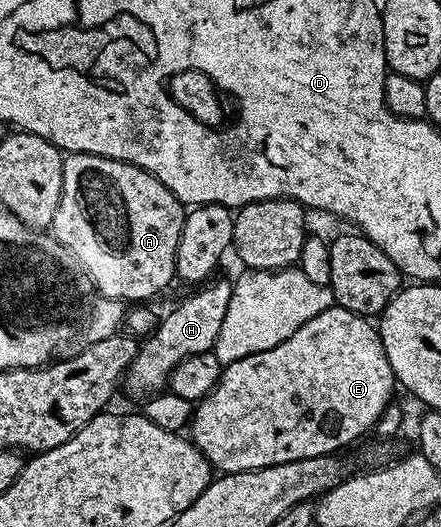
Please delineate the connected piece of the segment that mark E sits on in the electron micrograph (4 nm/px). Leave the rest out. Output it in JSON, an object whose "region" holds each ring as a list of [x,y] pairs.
{"region":[[[334,305],[323,313],[319,313],[319,317],[311,317],[311,321],[307,321],[307,325],[303,325],[295,333],[291,333],[291,337],[287,337],[287,341],[275,345],[275,349],[267,349],[263,353],[255,353],[242,359],[236,359],[233,363],[224,364],[215,389],[211,389],[208,397],[200,400],[194,406],[193,417],[187,424],[187,431],[193,440],[193,444],[209,459],[209,466],[221,473],[258,471],[271,465],[283,465],[287,461],[303,461],[307,457],[332,455],[340,452],[342,450],[340,447],[345,447],[348,443],[363,438],[368,431],[372,432],[381,420],[382,415],[385,414],[385,410],[391,405],[392,399],[389,398],[393,395],[395,380],[391,365],[387,361],[387,353],[381,344],[378,328],[374,324],[372,327],[369,323],[372,322],[368,318]]]}

